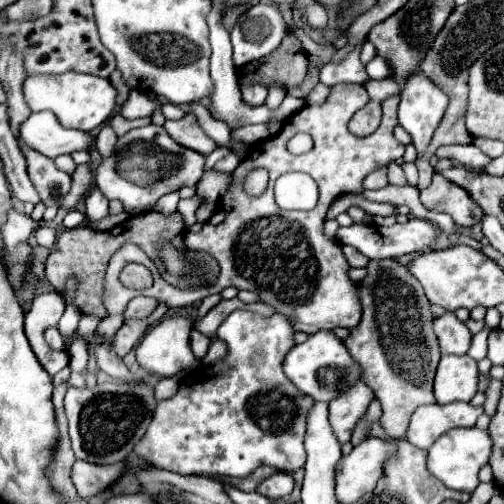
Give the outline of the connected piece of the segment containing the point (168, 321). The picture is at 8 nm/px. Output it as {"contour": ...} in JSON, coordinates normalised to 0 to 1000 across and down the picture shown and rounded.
{"contour":[[[329,627],[310,643],[294,663],[282,671],[282,679],[270,690],[270,714],[290,738],[317,742],[325,750],[353,742],[357,734],[373,734],[389,726],[389,710],[377,690],[377,659],[381,659],[381,639],[365,627]]]}

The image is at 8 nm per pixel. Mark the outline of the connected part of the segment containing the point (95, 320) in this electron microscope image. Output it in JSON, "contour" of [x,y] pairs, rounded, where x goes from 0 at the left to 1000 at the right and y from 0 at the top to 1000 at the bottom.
{"contour":[[[163,621],[153,651],[153,661],[165,671],[181,671],[190,663],[192,647],[200,633],[185,623]]]}

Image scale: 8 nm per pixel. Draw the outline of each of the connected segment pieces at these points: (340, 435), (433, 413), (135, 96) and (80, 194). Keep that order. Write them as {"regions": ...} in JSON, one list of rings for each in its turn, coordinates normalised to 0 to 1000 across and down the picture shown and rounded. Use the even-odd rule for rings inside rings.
{"regions":[[[[722,758],[706,762],[698,778],[683,778],[683,786],[671,786],[667,794],[659,794],[655,845],[675,881],[694,877],[702,845],[718,833],[738,794],[742,794],[742,778]]],[[[897,798],[885,806],[873,802],[833,806],[817,821],[806,873],[829,889],[849,893],[893,849],[940,845],[956,817],[960,817],[956,806],[937,806],[929,798]]],[[[262,179],[250,206],[238,214],[238,226],[254,238],[286,234],[286,230],[298,230],[310,210],[317,210],[317,202],[302,202],[290,187],[282,187],[274,179]]],[[[155,329],[151,341],[143,345],[143,373],[135,389],[123,397],[119,413],[147,417],[171,393],[175,377],[183,377],[183,369],[187,369],[187,341],[179,337],[179,329]]]]}

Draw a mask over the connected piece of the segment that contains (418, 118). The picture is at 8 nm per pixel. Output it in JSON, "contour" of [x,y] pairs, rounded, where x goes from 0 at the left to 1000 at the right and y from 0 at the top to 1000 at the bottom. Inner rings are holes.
{"contour":[[[837,143],[817,147],[802,163],[794,190],[794,250],[813,262],[825,298],[841,306],[885,222],[889,190],[881,190],[881,183],[873,183],[873,175],[865,175]]]}

